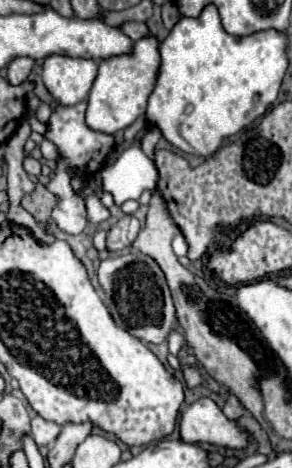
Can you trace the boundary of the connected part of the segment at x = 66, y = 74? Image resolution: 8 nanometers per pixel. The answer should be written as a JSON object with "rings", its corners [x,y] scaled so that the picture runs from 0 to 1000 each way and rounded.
{"rings":[[[164,118],[144,139],[144,169],[178,207],[212,224],[260,224],[301,207],[336,160],[336,135],[288,122]]]}

